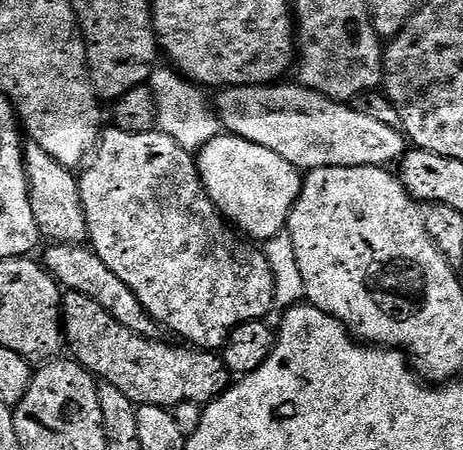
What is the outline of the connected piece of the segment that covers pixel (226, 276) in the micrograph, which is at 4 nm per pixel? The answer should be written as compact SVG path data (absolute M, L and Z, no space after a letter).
M109 127L102 132L96 149L91 154L91 160L80 170L79 184L81 187L81 198L83 199L83 211L87 215L87 241L94 253L103 259L103 263L114 275L119 275L131 291L135 291L135 299L143 303L143 307L159 322L162 330L174 333L174 338L188 343L198 349L217 351L224 346L225 340L231 335L235 327L239 327L248 321L259 321L268 318L274 312L273 292L275 283L271 275L271 267L267 267L267 259L264 252L252 240L246 239L233 225L222 216L204 189L201 182L200 172L197 170L197 163L194 154L190 150L179 147L171 135L160 131L152 133L132 133L123 131L116 127Z

